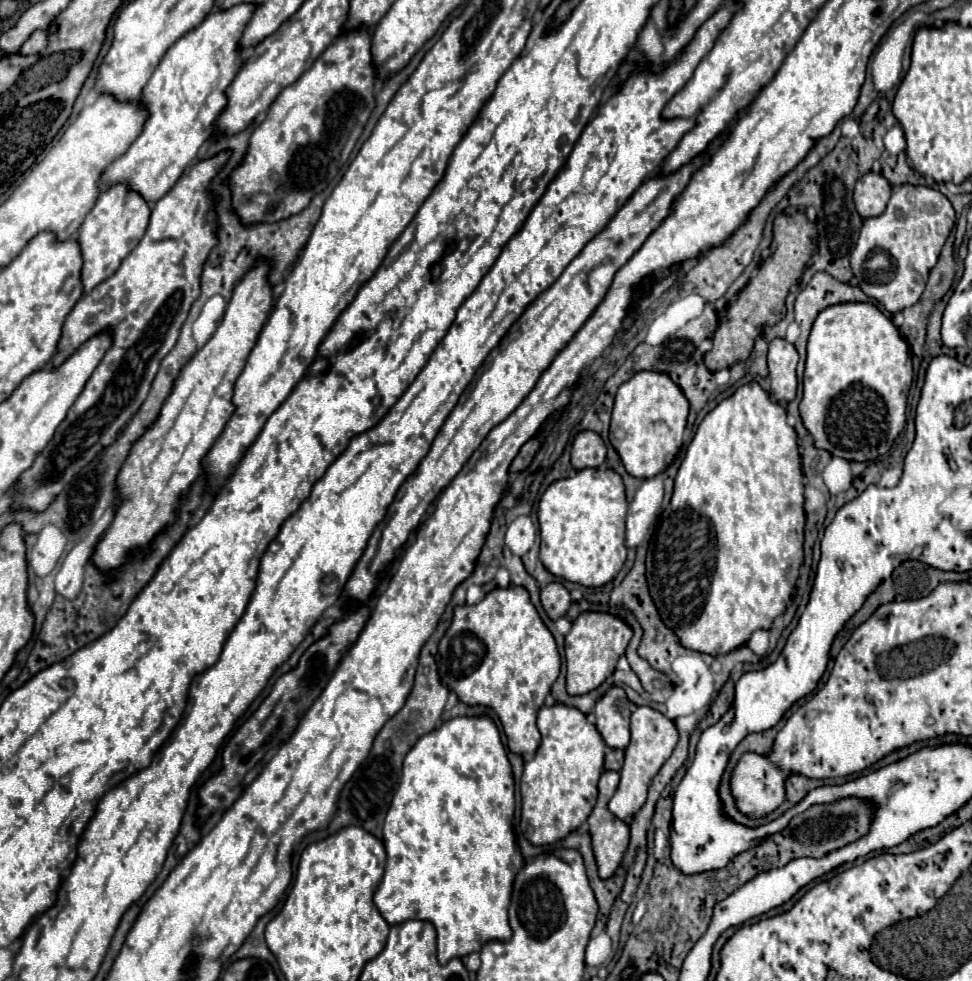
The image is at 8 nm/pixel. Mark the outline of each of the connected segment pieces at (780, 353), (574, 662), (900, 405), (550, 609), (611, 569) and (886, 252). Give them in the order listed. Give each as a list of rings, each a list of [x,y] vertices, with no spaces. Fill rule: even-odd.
[[[776,338],[770,342],[768,370],[774,398],[778,402],[792,402],[796,396],[796,364],[798,352],[794,344],[786,342],[784,338]]]
[[[582,612],[574,622],[572,630],[566,634],[564,656],[568,668],[568,692],[586,694],[598,688],[616,668],[618,658],[624,654],[632,638],[632,628],[618,616],[608,612]]]
[[[872,302],[834,304],[832,308],[824,308],[824,312],[820,312],[808,338],[804,396],[800,402],[802,422],[814,436],[816,448],[828,450],[832,456],[840,456],[850,462],[872,462],[878,456],[886,454],[906,424],[906,400],[910,386],[910,348],[892,320],[882,314]]]
[[[552,582],[552,584],[544,586],[540,598],[542,598],[542,606],[544,606],[546,614],[552,620],[558,620],[560,616],[564,616],[566,610],[568,610],[568,606],[572,604],[570,592],[560,582]]]
[[[586,468],[576,476],[552,482],[540,498],[540,560],[548,572],[582,586],[604,586],[627,558],[624,522],[628,502],[618,472]]]
[[[910,182],[896,186],[886,210],[880,216],[866,218],[860,230],[850,260],[858,286],[870,298],[884,304],[888,312],[900,312],[916,304],[954,222],[956,212],[942,192]]]

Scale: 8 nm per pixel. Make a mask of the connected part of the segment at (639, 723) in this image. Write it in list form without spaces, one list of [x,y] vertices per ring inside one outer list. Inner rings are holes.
[[[638,706],[632,712],[632,724],[630,726],[632,726],[632,738],[630,738],[630,744],[626,748],[624,766],[620,770],[622,780],[620,780],[620,786],[618,786],[618,790],[612,796],[610,806],[608,806],[614,816],[618,816],[620,820],[626,820],[626,822],[644,806],[646,792],[648,792],[652,778],[658,774],[658,770],[668,760],[668,756],[672,754],[672,750],[678,742],[676,724],[650,706]]]

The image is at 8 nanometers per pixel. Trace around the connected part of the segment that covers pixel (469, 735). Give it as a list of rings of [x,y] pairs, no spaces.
[[[486,714],[482,716],[456,716],[448,722],[442,722],[438,728],[432,732],[424,734],[412,750],[404,758],[404,770],[402,778],[398,784],[398,790],[392,798],[390,810],[386,814],[386,822],[383,826],[383,844],[386,846],[386,870],[382,876],[382,882],[378,884],[374,892],[374,904],[384,916],[388,924],[400,924],[412,918],[418,920],[428,920],[434,924],[436,934],[438,934],[438,960],[440,964],[446,964],[450,958],[462,958],[470,952],[478,952],[488,940],[508,940],[512,936],[512,928],[508,924],[508,904],[510,904],[510,894],[512,894],[512,882],[514,876],[523,867],[524,860],[519,866],[514,866],[514,856],[518,854],[514,832],[512,832],[512,822],[510,818],[514,816],[514,778],[512,778],[512,766],[508,762],[506,750],[500,740],[500,732],[494,724],[494,720]]]

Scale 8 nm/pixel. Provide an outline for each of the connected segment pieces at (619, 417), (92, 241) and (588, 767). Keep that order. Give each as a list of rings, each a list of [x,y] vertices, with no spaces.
[[[642,370],[618,388],[610,422],[610,442],[632,476],[652,478],[664,472],[680,450],[686,418],[688,400],[680,386],[668,374]]]
[[[126,182],[110,184],[108,188],[102,190],[96,206],[90,210],[78,232],[78,242],[84,258],[82,266],[84,292],[90,292],[96,284],[100,284],[100,280],[106,280],[108,276],[112,276],[112,272],[116,272],[124,256],[128,256],[128,252],[132,252],[132,248],[136,248],[136,244],[142,240],[148,228],[148,220],[150,220],[148,202]]]
[[[556,702],[554,706],[542,706],[538,712],[538,724],[542,742],[536,754],[524,764],[524,774],[520,782],[520,796],[522,796],[522,816],[520,816],[520,830],[532,844],[554,844],[562,840],[568,832],[576,830],[592,812],[598,794],[598,778],[604,770],[604,740],[596,726],[588,722],[586,714],[582,714],[574,706],[566,706]]]

